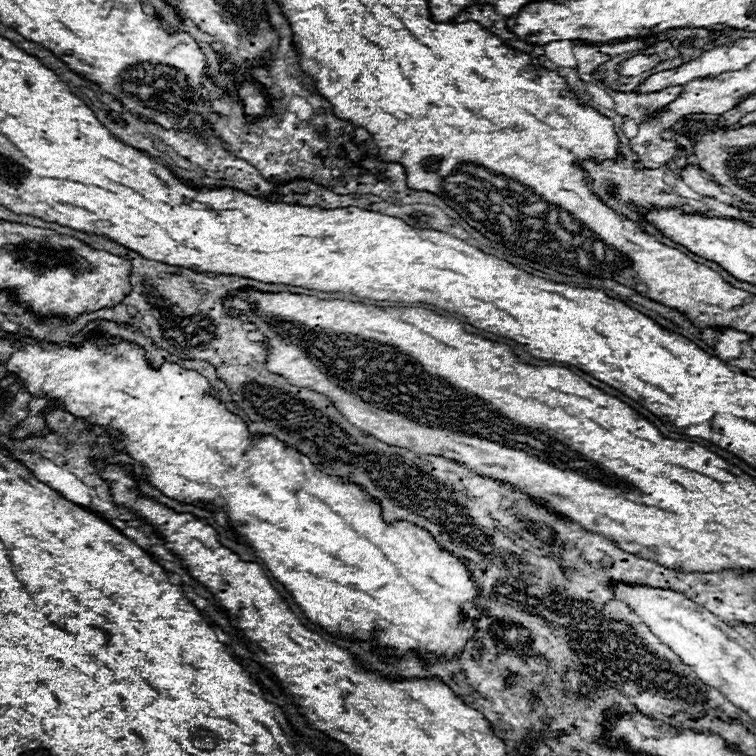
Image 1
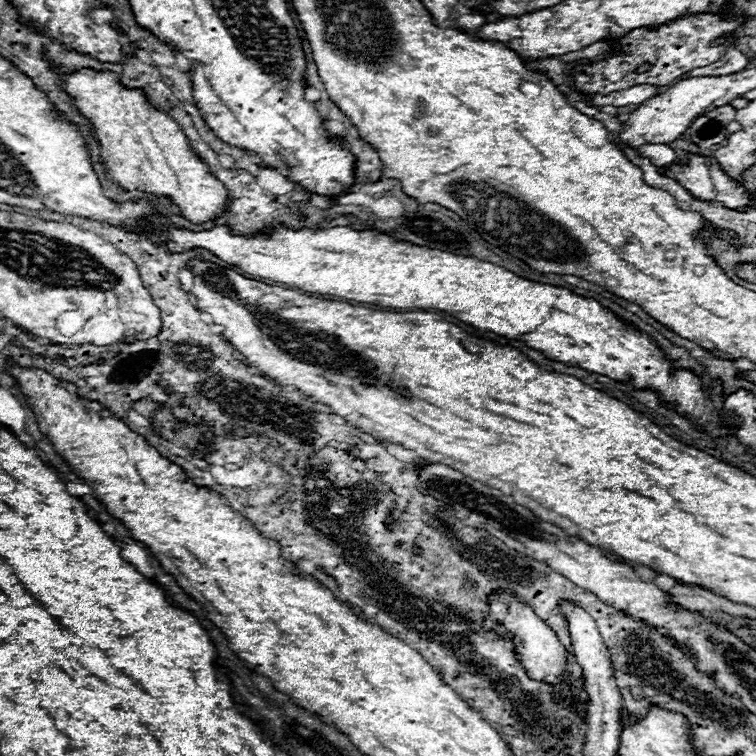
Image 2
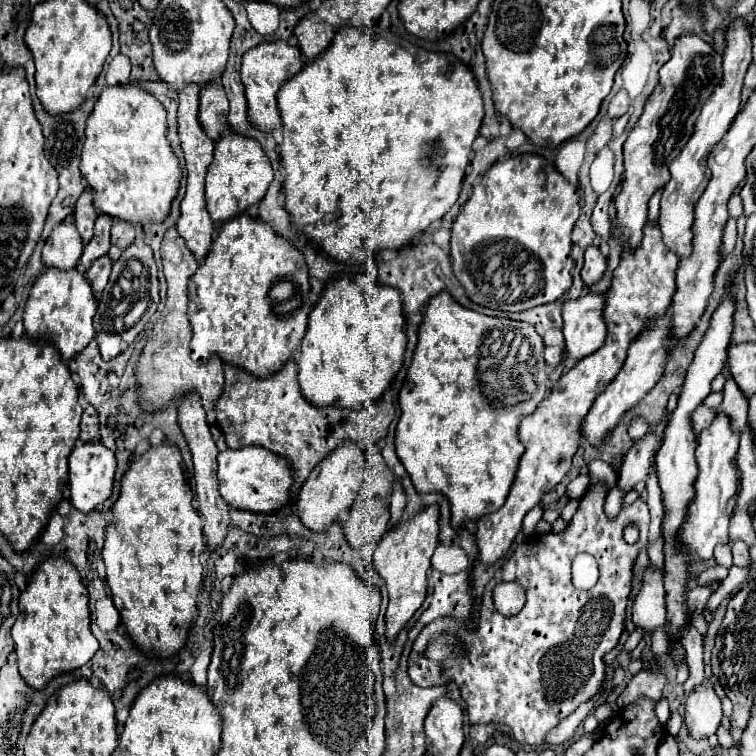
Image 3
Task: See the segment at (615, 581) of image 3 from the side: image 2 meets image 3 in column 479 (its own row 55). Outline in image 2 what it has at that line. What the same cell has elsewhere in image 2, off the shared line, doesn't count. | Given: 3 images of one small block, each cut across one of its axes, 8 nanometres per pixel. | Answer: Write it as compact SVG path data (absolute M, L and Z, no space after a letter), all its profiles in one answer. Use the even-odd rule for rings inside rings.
M698 14L698 16L678 18L678 20L674 20L670 24L664 24L656 30L650 30L650 28L632 30L628 36L622 36L622 38L614 40L622 48L620 54L610 54L604 60L574 66L572 68L572 72L576 74L574 86L582 92L604 94L604 96L614 92L614 90L624 90L624 88L630 88L630 86L636 86L636 84L666 86L672 80L676 80L678 76L686 74L694 68L718 62L726 54L726 48L724 46L710 46L710 40L714 40L718 36L724 36L728 32L734 32L744 22L746 22L744 16L740 16L736 20L722 20L718 14ZM642 62L650 62L652 68L644 74L638 74L636 68Z

